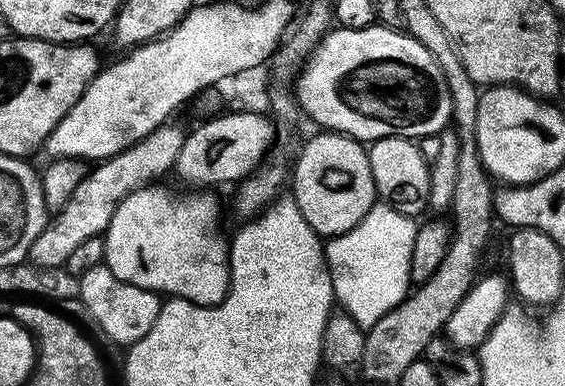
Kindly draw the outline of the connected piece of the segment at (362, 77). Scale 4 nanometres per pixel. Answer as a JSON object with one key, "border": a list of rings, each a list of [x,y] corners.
{"border":[[[377,23],[368,26],[367,29],[340,29],[331,28],[323,37],[322,42],[312,50],[310,56],[307,57],[305,65],[302,66],[297,74],[296,82],[298,86],[293,86],[292,92],[297,100],[299,108],[303,114],[306,113],[312,120],[326,131],[335,133],[344,133],[347,137],[352,137],[356,141],[363,143],[373,143],[382,137],[408,137],[417,139],[427,137],[433,133],[441,134],[442,130],[451,124],[451,113],[453,111],[453,103],[450,98],[448,85],[445,83],[444,75],[440,71],[440,67],[436,63],[436,59],[432,59],[432,55],[428,55],[428,51],[420,43],[416,43],[416,39],[412,39],[410,34],[397,29],[387,29],[385,25]]]}

